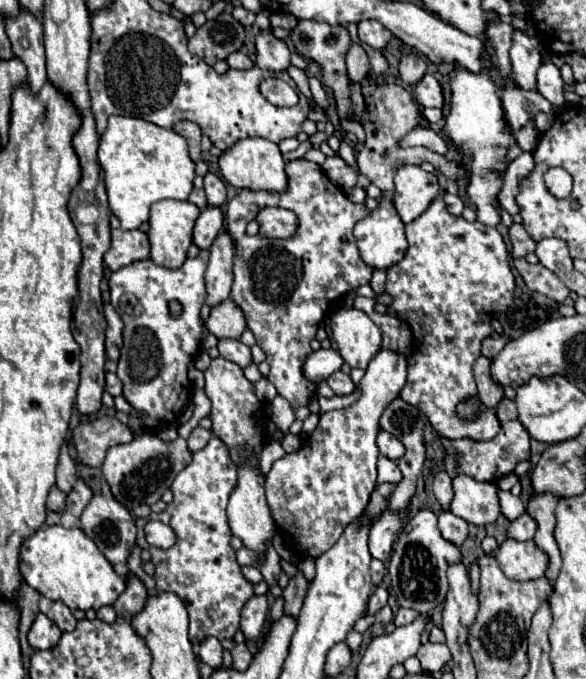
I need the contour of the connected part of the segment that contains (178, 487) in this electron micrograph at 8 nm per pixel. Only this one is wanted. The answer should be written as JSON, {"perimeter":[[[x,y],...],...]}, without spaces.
{"perimeter":[[[212,437],[202,451],[192,455],[192,463],[188,463],[176,475],[170,487],[174,499],[168,509],[150,516],[172,527],[176,533],[176,543],[170,549],[148,545],[145,541],[144,519],[136,519],[136,541],[142,549],[150,551],[156,565],[156,591],[172,591],[184,601],[190,615],[190,643],[194,647],[208,635],[214,635],[220,641],[230,639],[240,627],[242,607],[254,595],[254,587],[242,577],[240,565],[236,563],[236,553],[230,547],[232,531],[226,519],[226,505],[236,482],[236,465],[230,459],[228,448],[223,441]]]}

